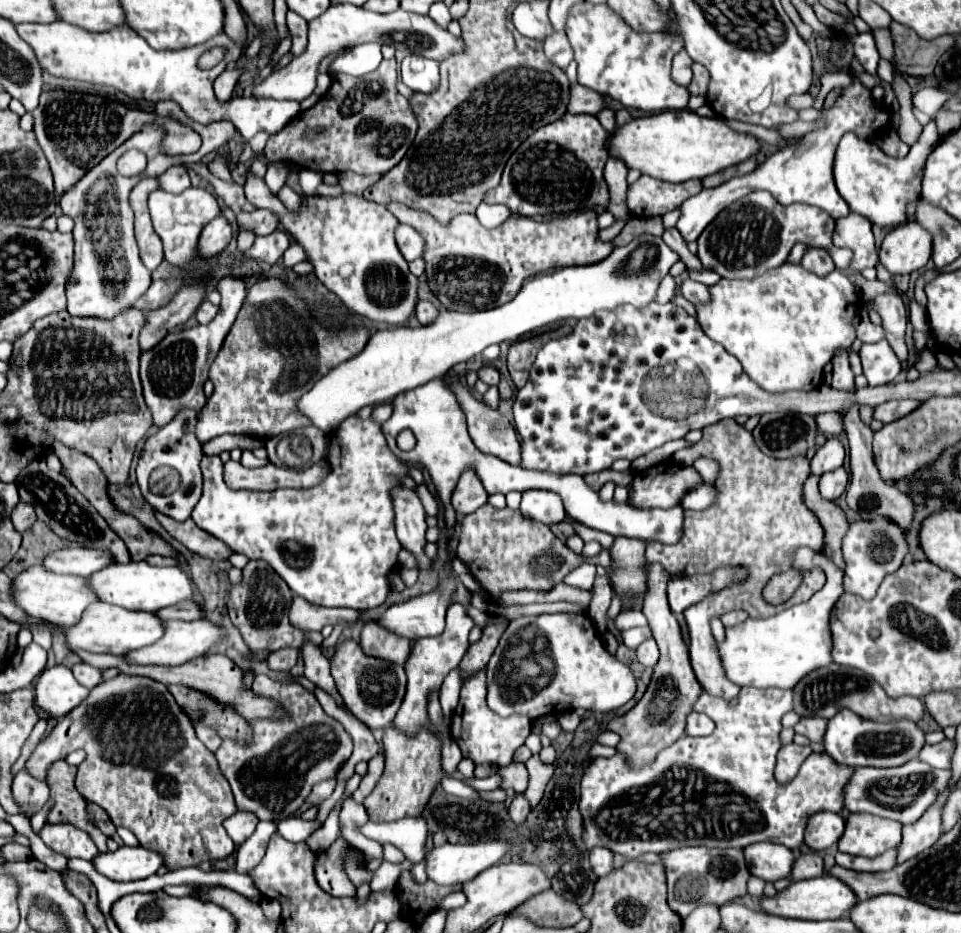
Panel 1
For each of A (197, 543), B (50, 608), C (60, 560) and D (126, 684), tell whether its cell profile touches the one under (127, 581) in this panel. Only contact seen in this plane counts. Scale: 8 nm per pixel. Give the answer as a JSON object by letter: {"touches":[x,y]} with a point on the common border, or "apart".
{"A":"apart","B":{"touches":[90,589]},"C":{"touches":[100,570]},"D":"apart"}

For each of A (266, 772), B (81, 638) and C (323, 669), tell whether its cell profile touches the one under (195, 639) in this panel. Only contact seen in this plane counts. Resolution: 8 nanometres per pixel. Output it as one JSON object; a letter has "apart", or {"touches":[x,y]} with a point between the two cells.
{"A":"apart","B":{"touches":[150,644]},"C":"apart"}

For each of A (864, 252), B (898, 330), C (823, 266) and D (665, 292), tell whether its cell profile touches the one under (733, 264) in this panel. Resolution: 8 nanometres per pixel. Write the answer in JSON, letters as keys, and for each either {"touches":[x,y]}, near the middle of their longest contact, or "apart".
{"A":{"touches":[843,247]},"B":{"touches":[887,293]},"C":{"touches":[827,252]},"D":"apart"}

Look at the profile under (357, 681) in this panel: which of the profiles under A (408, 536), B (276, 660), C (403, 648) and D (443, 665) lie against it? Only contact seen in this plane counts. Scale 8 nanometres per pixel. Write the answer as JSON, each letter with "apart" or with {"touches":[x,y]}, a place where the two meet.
{"A":"apart","B":"apart","C":{"touches":[379,657]},"D":{"touches":[404,694]}}

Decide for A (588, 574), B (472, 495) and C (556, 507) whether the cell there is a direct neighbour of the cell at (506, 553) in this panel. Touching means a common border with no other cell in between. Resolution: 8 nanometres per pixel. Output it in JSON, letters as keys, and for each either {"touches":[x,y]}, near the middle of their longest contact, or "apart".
{"A":{"touches":[573,569]},"B":{"touches":[473,511]},"C":{"touches":[533,518]}}

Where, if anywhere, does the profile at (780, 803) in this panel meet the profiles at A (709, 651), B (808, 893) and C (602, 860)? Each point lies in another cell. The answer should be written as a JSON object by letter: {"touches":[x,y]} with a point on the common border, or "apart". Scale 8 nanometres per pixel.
{"A":{"touches":[716,695]},"B":"apart","C":{"touches":[602,846]}}

